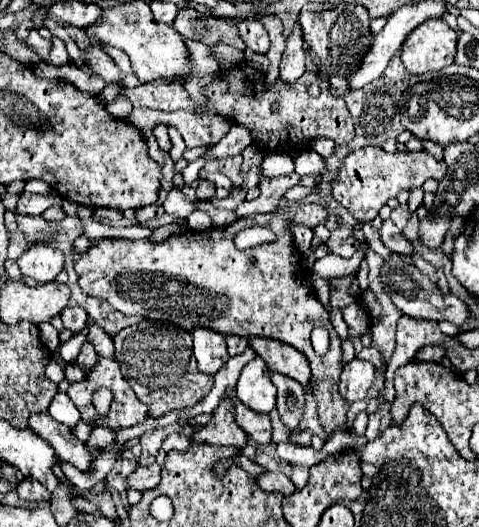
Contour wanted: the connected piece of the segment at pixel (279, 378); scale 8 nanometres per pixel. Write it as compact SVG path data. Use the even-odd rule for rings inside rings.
M270 373L270 379L272 379L272 383L274 383L276 389L278 389L276 409L278 409L280 417L282 417L282 421L284 421L290 429L298 427L300 415L302 415L304 405L306 405L302 385L296 383L294 379L286 377L286 375L280 375L280 373Z

